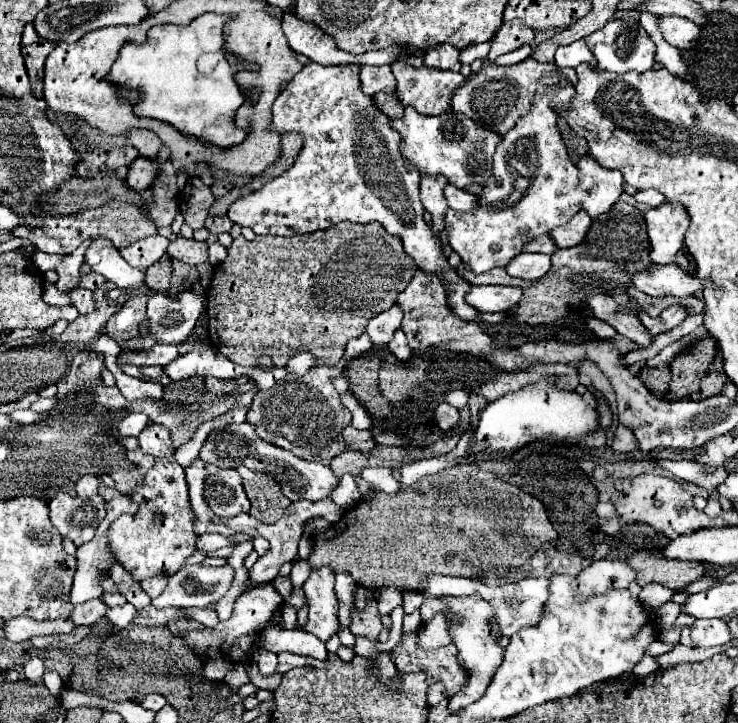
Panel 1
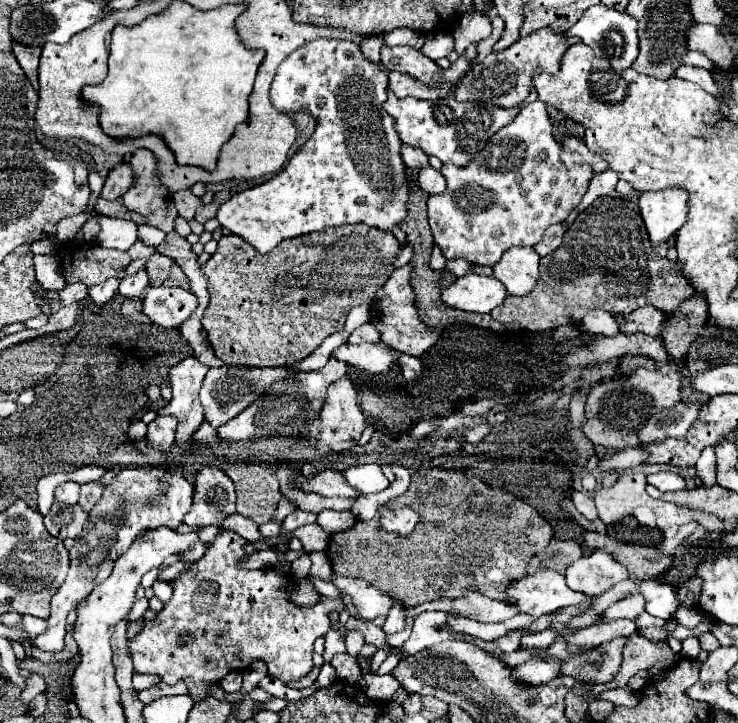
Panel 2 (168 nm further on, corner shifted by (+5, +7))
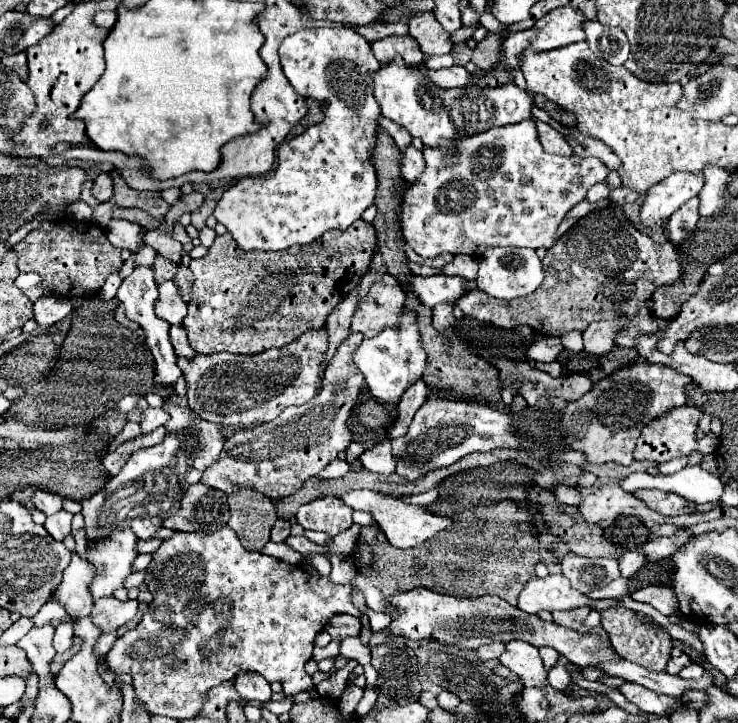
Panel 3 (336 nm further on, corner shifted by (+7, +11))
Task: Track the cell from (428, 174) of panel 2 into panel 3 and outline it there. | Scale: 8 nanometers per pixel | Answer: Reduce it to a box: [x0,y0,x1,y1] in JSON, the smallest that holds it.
[400,147,424,181]

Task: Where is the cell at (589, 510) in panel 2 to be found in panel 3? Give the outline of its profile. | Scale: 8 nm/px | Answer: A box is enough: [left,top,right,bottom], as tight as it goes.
[552,485,580,505]

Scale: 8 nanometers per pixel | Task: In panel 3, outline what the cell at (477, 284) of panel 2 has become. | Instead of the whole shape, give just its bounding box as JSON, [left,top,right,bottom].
[406,275,466,307]

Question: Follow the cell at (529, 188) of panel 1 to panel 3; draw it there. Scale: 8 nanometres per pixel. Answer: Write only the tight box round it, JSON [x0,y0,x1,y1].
[400,119,608,257]

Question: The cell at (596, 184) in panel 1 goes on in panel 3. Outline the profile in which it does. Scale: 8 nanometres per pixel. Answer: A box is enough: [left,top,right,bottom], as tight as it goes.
[536,121,572,155]

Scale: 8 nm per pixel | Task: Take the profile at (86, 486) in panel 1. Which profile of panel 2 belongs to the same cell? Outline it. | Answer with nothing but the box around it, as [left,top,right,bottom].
[54,481,80,505]

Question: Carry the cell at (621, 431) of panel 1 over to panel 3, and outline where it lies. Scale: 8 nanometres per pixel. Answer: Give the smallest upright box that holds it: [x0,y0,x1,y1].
[558,361,692,465]

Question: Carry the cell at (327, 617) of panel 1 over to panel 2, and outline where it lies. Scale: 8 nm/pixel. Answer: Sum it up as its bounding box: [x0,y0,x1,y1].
[128,529,342,703]

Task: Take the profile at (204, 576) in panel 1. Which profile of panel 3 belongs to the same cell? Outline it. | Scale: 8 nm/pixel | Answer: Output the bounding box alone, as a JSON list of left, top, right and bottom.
[96,633,116,659]

